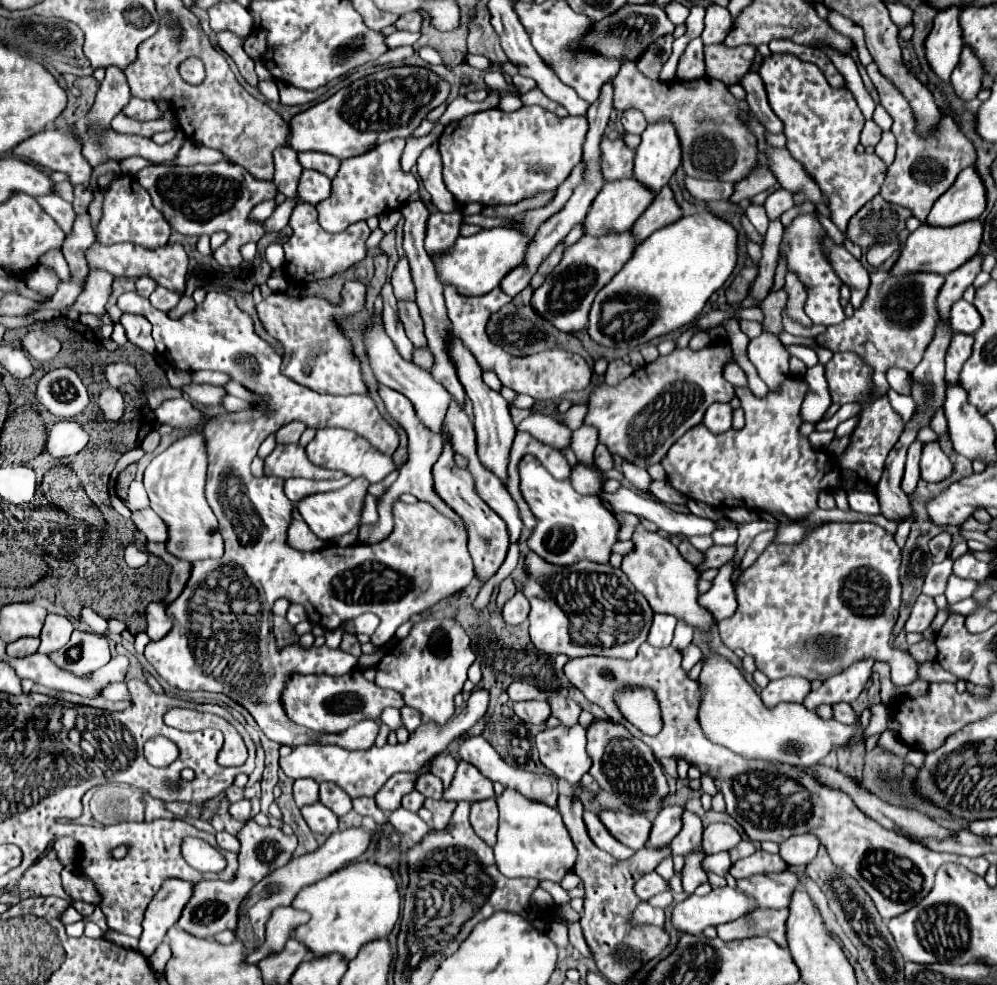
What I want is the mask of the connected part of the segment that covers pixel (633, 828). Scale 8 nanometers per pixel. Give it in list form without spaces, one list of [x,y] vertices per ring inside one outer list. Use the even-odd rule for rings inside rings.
[[[602,810],[600,814],[602,824],[608,828],[608,832],[626,844],[632,850],[642,850],[648,842],[650,836],[650,820],[646,816],[634,816],[634,814],[624,814],[624,812],[614,812],[614,810]]]

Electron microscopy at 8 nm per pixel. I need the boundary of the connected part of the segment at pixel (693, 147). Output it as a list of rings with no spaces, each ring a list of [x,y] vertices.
[[[622,64],[618,76],[612,80],[612,88],[614,108],[620,114],[640,110],[648,122],[660,118],[674,120],[682,140],[682,166],[690,178],[740,182],[758,162],[758,140],[740,120],[740,112],[752,114],[752,110],[744,100],[736,100],[726,84],[710,78],[658,82],[638,72],[636,64]]]

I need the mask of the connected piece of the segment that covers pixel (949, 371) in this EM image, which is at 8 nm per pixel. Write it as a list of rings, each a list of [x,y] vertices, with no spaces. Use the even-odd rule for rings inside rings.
[[[952,334],[952,340],[946,350],[946,382],[954,384],[958,380],[958,372],[962,370],[962,364],[970,358],[974,338],[970,334]]]

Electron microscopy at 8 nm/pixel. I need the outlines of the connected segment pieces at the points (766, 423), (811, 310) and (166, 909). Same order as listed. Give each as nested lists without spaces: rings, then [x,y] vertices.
[[[794,376],[782,384],[780,392],[768,392],[766,398],[756,398],[748,388],[736,388],[746,414],[746,426],[742,430],[712,434],[704,424],[698,424],[678,438],[660,462],[672,488],[714,508],[736,506],[782,512],[792,520],[806,518],[818,508],[818,494],[828,488],[840,488],[842,482],[836,458],[814,450],[808,438],[798,432],[804,394],[806,382]]]
[[[808,214],[808,216],[798,216],[792,226],[784,232],[784,240],[782,240],[782,250],[786,252],[788,258],[788,270],[798,272],[798,276],[802,276],[802,282],[808,288],[808,300],[806,300],[806,314],[814,324],[840,324],[844,320],[844,310],[840,306],[840,286],[842,282],[838,280],[838,276],[834,276],[834,270],[830,268],[830,262],[826,260],[826,256],[822,256],[822,236],[824,236],[824,228],[818,224],[816,214]]]
[[[166,880],[160,892],[150,902],[142,922],[144,930],[138,946],[138,952],[142,952],[146,958],[154,954],[154,950],[166,938],[168,928],[176,924],[186,900],[190,898],[192,888],[194,886],[186,884],[184,880]]]

